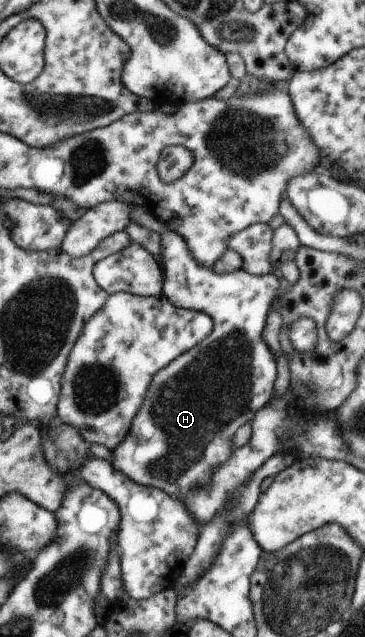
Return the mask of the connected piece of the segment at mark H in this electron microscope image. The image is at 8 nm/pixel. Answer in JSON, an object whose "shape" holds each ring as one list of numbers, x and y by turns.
{"shape":[[167,229,160,235,159,255,163,265,161,295,174,307,209,315,213,323,212,331,195,347,175,357,151,377,145,399,129,425,127,437,109,451,109,463,113,471,123,473,133,483,161,489,172,499,180,501,191,487,209,485,211,469,227,461,235,449,231,439,236,430,245,423,249,424,253,413,256,414,272,397,273,381,276,379,275,359,271,349,261,339,261,332,283,282,278,274,257,276,241,269,230,273,213,273,212,269,199,267,191,259,181,235]]}

